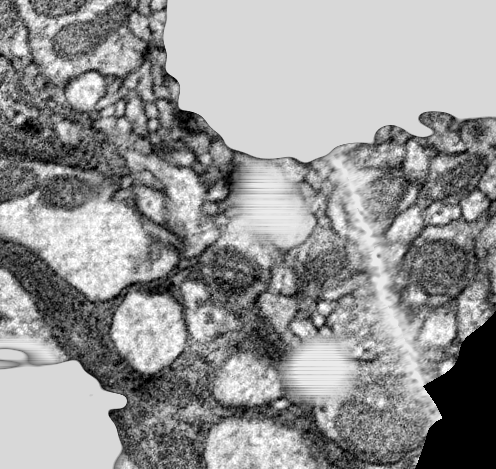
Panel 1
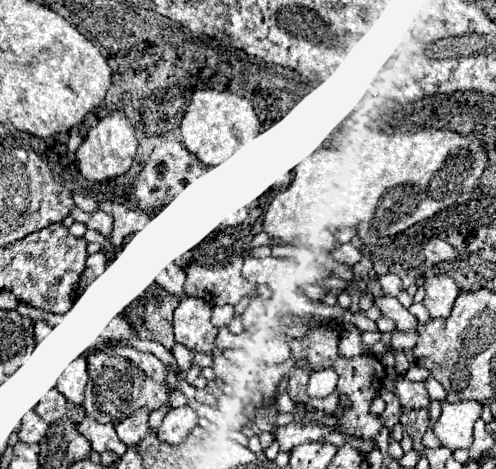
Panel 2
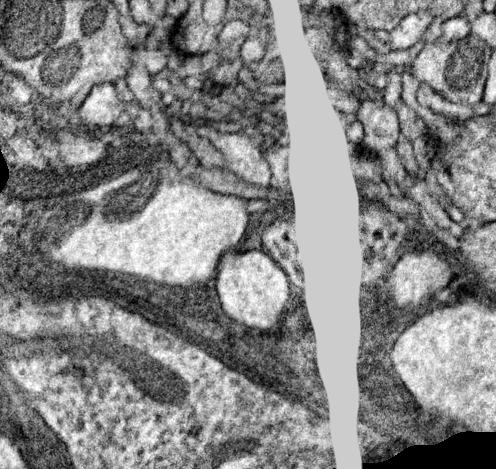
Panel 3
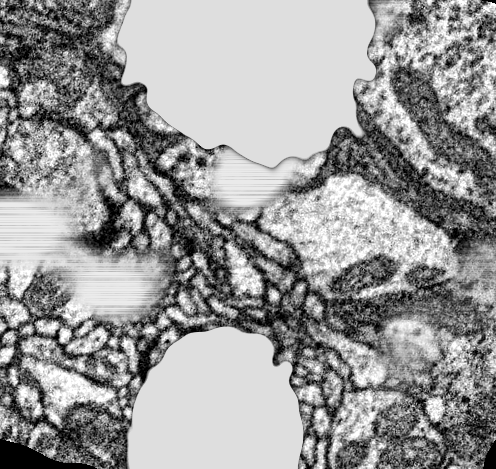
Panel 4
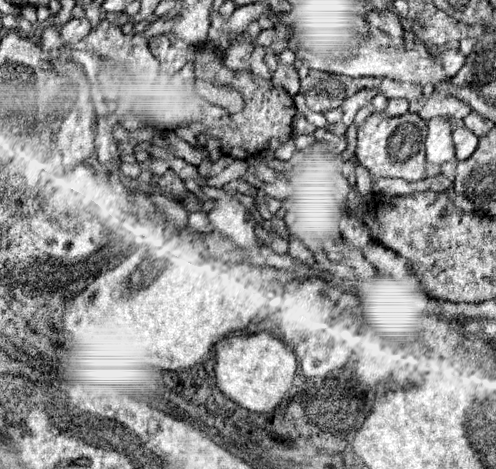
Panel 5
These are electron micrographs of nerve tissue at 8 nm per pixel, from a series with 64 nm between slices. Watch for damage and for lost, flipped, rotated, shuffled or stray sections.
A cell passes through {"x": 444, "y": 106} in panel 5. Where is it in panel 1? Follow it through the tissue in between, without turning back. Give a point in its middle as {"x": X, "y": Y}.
{"x": 415, "y": 164}

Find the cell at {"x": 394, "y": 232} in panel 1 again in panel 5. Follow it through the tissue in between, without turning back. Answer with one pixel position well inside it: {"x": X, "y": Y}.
{"x": 439, "y": 147}

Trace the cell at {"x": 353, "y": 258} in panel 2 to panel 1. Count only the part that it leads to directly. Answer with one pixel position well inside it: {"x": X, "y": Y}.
{"x": 146, "y": 179}

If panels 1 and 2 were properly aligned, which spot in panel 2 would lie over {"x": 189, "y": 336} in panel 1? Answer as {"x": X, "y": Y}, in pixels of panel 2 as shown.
{"x": 181, "y": 143}

